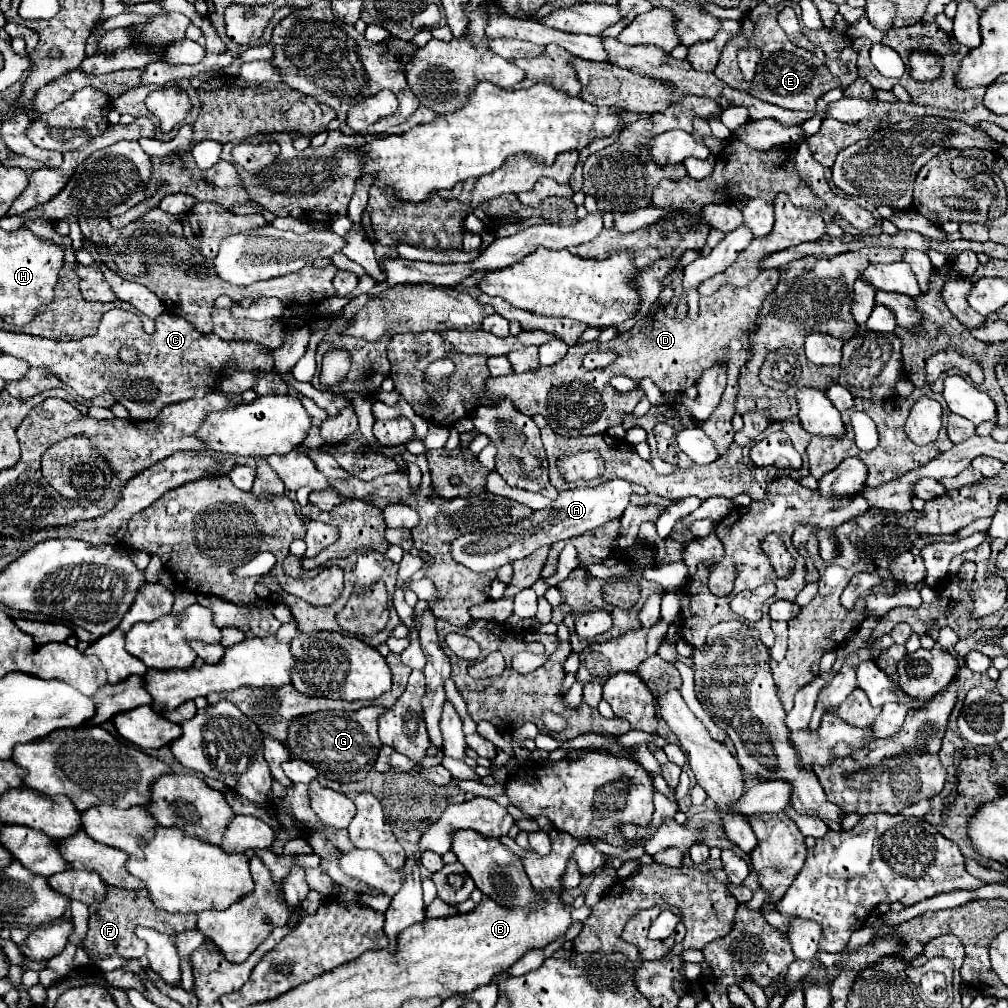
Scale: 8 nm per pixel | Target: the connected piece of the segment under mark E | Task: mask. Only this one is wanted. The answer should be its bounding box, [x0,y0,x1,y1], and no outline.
[713,2,841,112]

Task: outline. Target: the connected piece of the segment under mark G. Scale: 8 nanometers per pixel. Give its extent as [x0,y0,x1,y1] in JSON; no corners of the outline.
[287,706,385,782]

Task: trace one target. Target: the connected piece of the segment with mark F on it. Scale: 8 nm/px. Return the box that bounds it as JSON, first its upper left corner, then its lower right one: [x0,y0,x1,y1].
[81,886,197,958]

